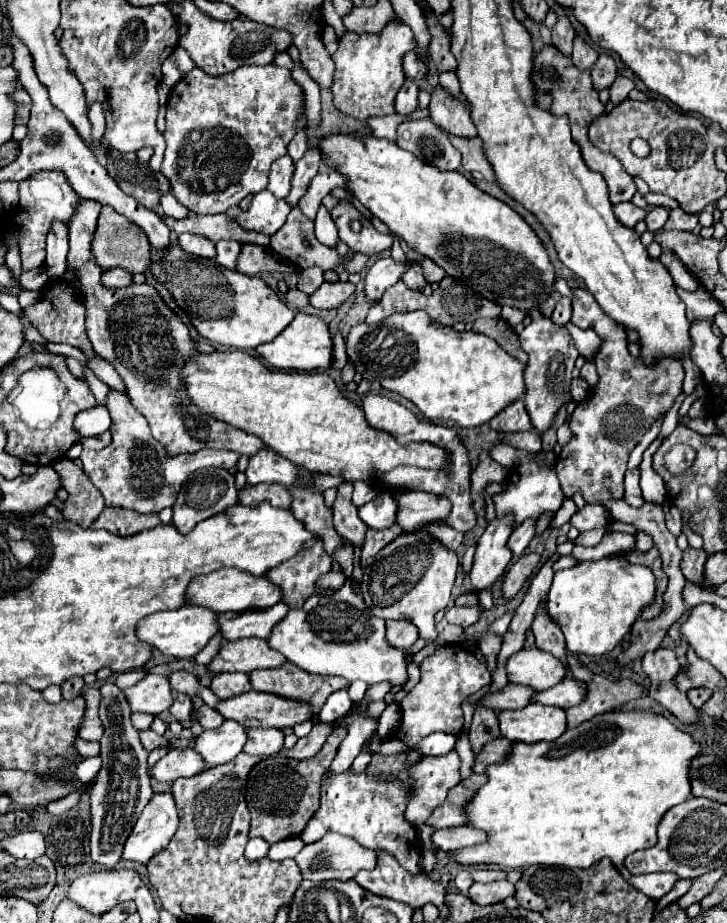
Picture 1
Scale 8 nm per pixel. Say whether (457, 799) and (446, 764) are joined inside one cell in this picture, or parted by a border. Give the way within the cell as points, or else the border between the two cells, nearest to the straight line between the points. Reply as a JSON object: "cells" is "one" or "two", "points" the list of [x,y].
{"cells":"two","points":[[427,822],[436,806],[441,806],[444,803],[444,798],[447,798],[449,791],[461,781]]}

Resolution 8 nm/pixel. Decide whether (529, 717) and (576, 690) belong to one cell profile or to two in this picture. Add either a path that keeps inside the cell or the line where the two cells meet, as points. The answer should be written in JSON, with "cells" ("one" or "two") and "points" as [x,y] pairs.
{"cells":"two","points":[[534,702],[560,707],[561,709],[565,710]]}

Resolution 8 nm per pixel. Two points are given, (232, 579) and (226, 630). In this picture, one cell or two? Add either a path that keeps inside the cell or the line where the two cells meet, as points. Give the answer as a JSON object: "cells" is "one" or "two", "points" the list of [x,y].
{"cells":"two","points":[[218,614],[226,612],[243,612],[248,610],[268,609],[269,607],[272,607],[273,605],[282,602]]}

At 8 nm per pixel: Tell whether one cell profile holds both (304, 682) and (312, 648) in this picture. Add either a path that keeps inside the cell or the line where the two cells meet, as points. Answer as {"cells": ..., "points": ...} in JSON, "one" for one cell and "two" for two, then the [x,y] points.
{"cells":"two","points":[[286,662],[298,665],[309,673],[323,674],[324,676],[341,676],[350,681],[350,683]]}

